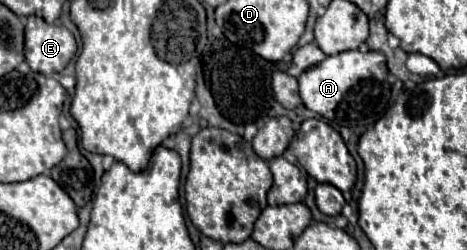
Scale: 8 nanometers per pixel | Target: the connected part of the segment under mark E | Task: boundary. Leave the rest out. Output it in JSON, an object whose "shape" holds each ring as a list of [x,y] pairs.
{"shape":[[[30,16],[26,24],[24,52],[26,62],[34,72],[50,76],[62,72],[74,58],[76,40],[68,28],[48,24],[40,16]]]}

